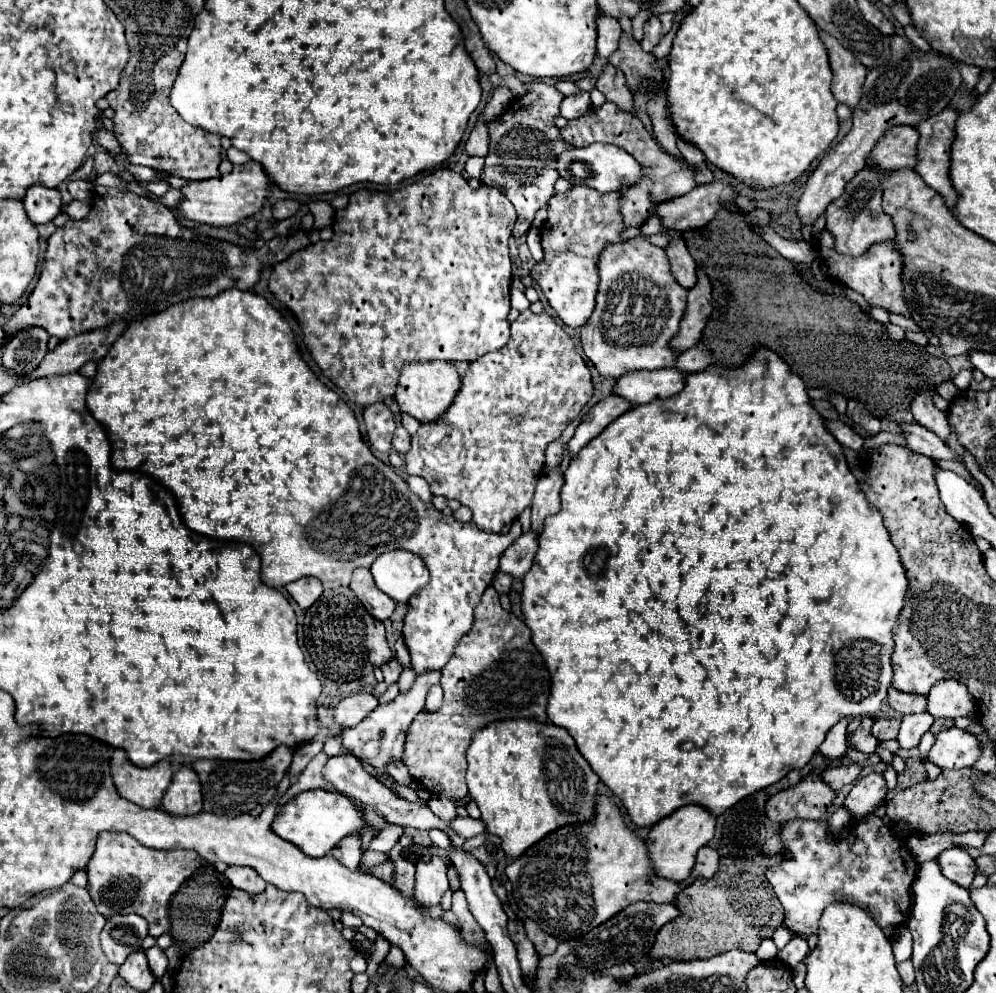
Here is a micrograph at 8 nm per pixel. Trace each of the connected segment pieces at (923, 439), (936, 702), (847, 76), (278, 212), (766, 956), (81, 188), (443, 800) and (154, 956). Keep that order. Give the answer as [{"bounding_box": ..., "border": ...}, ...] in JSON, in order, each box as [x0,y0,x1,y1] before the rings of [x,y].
[{"bounding_box":[902,423,960,461],"border":[[[904,423],[902,429],[904,429],[904,437],[906,437],[906,443],[908,443],[908,449],[912,449],[914,453],[932,457],[934,461],[940,461],[940,459],[960,461],[958,455],[952,451],[952,447],[946,441],[942,441],[936,433],[928,431],[926,427]]]},{"bounding_box":[928,679,976,719],"border":[[[954,679],[938,681],[928,693],[928,713],[934,719],[940,717],[958,719],[974,711],[976,711],[976,701],[968,693],[968,689]]]},{"bounding_box":[820,31,866,109],"border":[[[820,31],[820,37],[828,49],[830,65],[834,73],[832,93],[836,95],[838,103],[844,103],[850,109],[856,109],[856,103],[860,103],[864,79],[866,79],[866,67],[860,61],[856,61],[856,57],[828,33]]]},{"bounding_box":[274,199,300,219],"border":[[[282,199],[274,203],[274,219],[288,219],[300,211],[300,203],[294,199]]]},{"bounding_box":[756,939,778,961],"border":[[[764,939],[764,941],[760,943],[758,951],[756,951],[756,955],[758,955],[762,961],[770,961],[770,959],[774,959],[776,953],[778,953],[778,949],[776,949],[776,945],[774,945],[772,939]]]},{"bounding_box":[68,181,92,201],"border":[[[70,181],[70,183],[68,183],[68,191],[70,191],[72,199],[80,199],[80,201],[84,201],[84,199],[90,197],[92,183],[88,183],[88,181]]]},{"bounding_box":[430,795,456,823],"border":[[[432,795],[430,799],[430,809],[434,815],[438,815],[438,819],[442,819],[444,823],[450,823],[452,819],[456,819],[456,803],[450,801],[444,795]]]},{"bounding_box":[146,945,168,977],"border":[[[154,945],[152,949],[146,949],[146,957],[148,957],[148,965],[150,965],[150,971],[154,973],[154,977],[164,977],[168,971],[168,957],[166,957],[164,949]]]}]

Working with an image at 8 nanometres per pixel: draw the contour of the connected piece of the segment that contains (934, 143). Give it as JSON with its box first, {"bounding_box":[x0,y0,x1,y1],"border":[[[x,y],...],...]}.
{"bounding_box":[916,109,956,211],"border":[[[944,109],[940,115],[934,115],[932,119],[926,119],[922,123],[916,125],[918,133],[920,133],[920,141],[918,141],[918,165],[916,171],[918,175],[924,179],[924,183],[928,183],[928,187],[932,187],[934,191],[938,191],[944,201],[946,207],[950,211],[956,211],[956,189],[952,187],[952,181],[948,179],[948,167],[950,167],[950,149],[952,149],[952,141],[956,135],[956,111],[952,109]]]}

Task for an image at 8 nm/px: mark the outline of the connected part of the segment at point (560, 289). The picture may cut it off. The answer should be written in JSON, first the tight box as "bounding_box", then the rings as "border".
{"bounding_box":[530,185,624,327],"border":[[[576,185],[548,201],[548,219],[542,227],[544,259],[532,267],[530,275],[534,281],[538,281],[548,303],[566,325],[580,327],[592,315],[600,281],[596,271],[600,251],[612,243],[624,241],[620,235],[624,229],[618,191],[598,193],[590,187]]]}

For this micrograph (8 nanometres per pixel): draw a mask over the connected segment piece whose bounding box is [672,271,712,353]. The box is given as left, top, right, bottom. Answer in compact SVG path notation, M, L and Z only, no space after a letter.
M698 271L698 283L688 293L688 307L680 321L680 331L672 339L674 351L682 353L698 343L700 333L712 313L710 301L710 279L704 275L704 271Z

